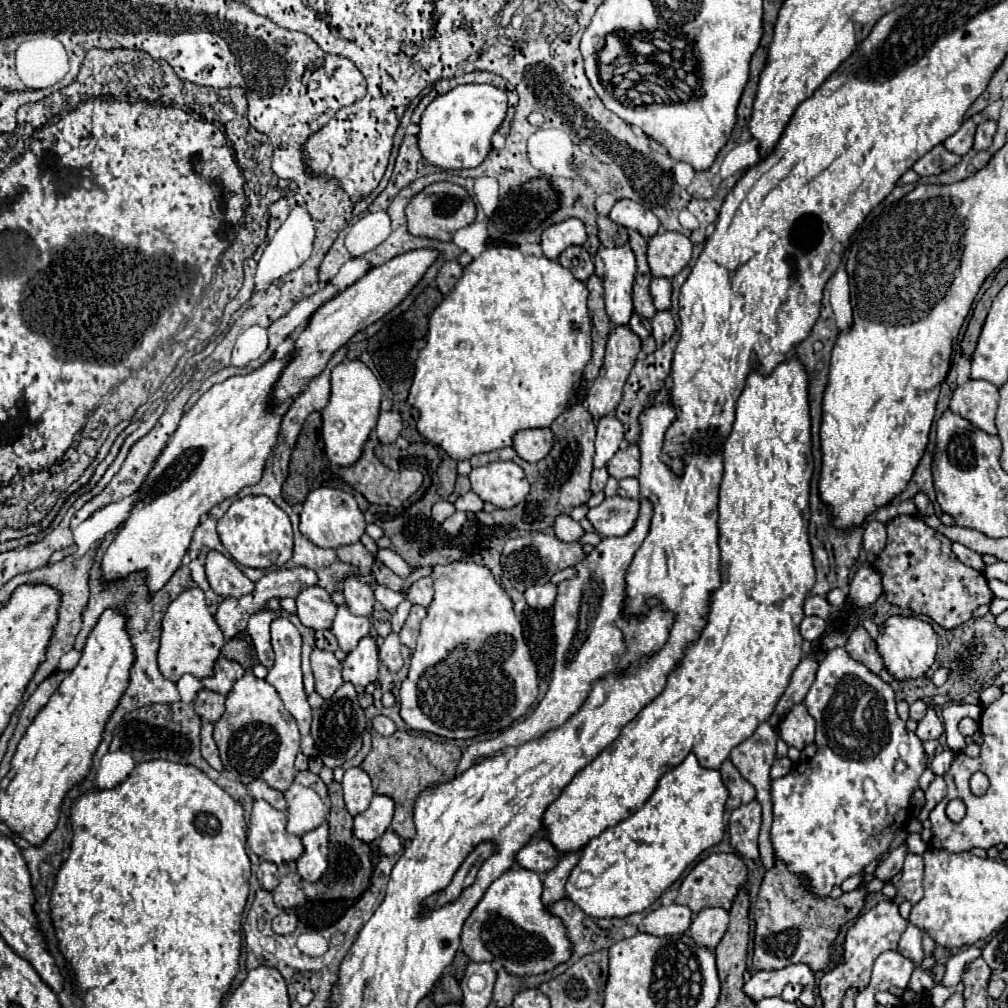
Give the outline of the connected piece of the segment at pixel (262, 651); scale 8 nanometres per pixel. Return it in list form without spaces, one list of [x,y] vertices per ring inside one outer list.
[[[265,608],[257,614],[253,614],[249,620],[249,626],[247,626],[247,632],[255,644],[257,658],[265,668],[273,666],[273,648],[271,648],[271,636],[269,636],[269,626],[273,620],[275,620],[275,612],[269,612]]]

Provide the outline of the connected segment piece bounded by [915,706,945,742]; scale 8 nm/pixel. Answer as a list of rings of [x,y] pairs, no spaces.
[[[929,706],[929,710],[927,710],[927,714],[925,714],[925,718],[919,722],[919,726],[917,726],[917,730],[915,730],[915,734],[917,734],[917,738],[919,740],[923,740],[923,742],[927,742],[927,740],[933,740],[933,738],[939,738],[941,734],[943,734],[943,722],[941,722],[941,718],[935,714],[935,710]]]

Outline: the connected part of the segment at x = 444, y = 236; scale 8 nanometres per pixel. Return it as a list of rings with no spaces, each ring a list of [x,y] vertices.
[[[435,182],[409,202],[409,206],[405,208],[405,214],[407,214],[411,234],[449,242],[459,228],[465,228],[467,224],[471,224],[475,220],[477,210],[475,210],[475,202],[467,194],[467,190],[463,190],[461,186],[449,184],[449,182]]]

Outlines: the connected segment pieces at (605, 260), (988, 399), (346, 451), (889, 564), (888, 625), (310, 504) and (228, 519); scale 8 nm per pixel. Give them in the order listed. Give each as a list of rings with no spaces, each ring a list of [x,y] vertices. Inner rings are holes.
[[[629,244],[619,248],[599,248],[595,256],[595,274],[605,288],[605,306],[615,326],[627,326],[633,314],[633,282],[637,264]]]
[[[969,380],[965,386],[959,386],[953,396],[951,396],[951,412],[963,416],[969,420],[973,426],[987,434],[997,434],[995,428],[995,412],[997,412],[997,402],[999,402],[999,390],[985,380]]]
[[[345,360],[335,366],[331,372],[331,400],[323,414],[323,442],[325,454],[335,466],[351,466],[361,454],[363,446],[375,428],[380,413],[381,386],[379,379],[361,362],[361,360]]]
[[[897,516],[887,524],[887,546],[875,558],[875,566],[883,572],[883,586],[891,604],[909,608],[913,614],[927,614],[943,628],[967,622],[979,606],[993,600],[983,572],[961,564],[951,550],[951,540],[915,516]]]
[[[891,616],[883,622],[883,628],[877,638],[877,650],[885,662],[885,668],[893,678],[899,678],[899,680],[917,678],[917,676],[923,676],[935,660],[937,634],[933,626],[921,620],[919,616]]]
[[[321,486],[313,490],[307,500],[303,502],[303,512],[301,512],[301,534],[309,538],[313,544],[321,548],[341,548],[347,544],[355,544],[363,534],[365,534],[365,518],[363,512],[359,510],[355,496],[351,492],[339,490],[339,488],[329,488]]]
[[[245,496],[235,500],[217,520],[217,532],[225,550],[243,566],[281,568],[293,556],[293,530],[289,516],[267,496]]]

